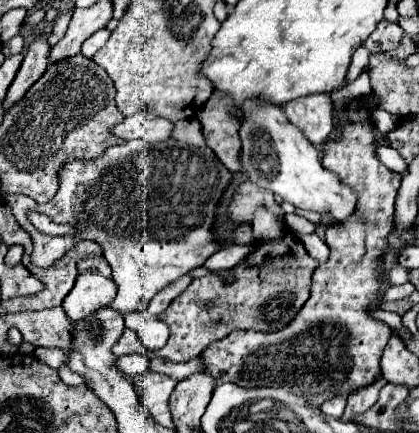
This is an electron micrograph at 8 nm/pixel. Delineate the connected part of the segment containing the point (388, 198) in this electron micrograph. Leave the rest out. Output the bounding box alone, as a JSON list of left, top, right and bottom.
[202,95,402,407]

